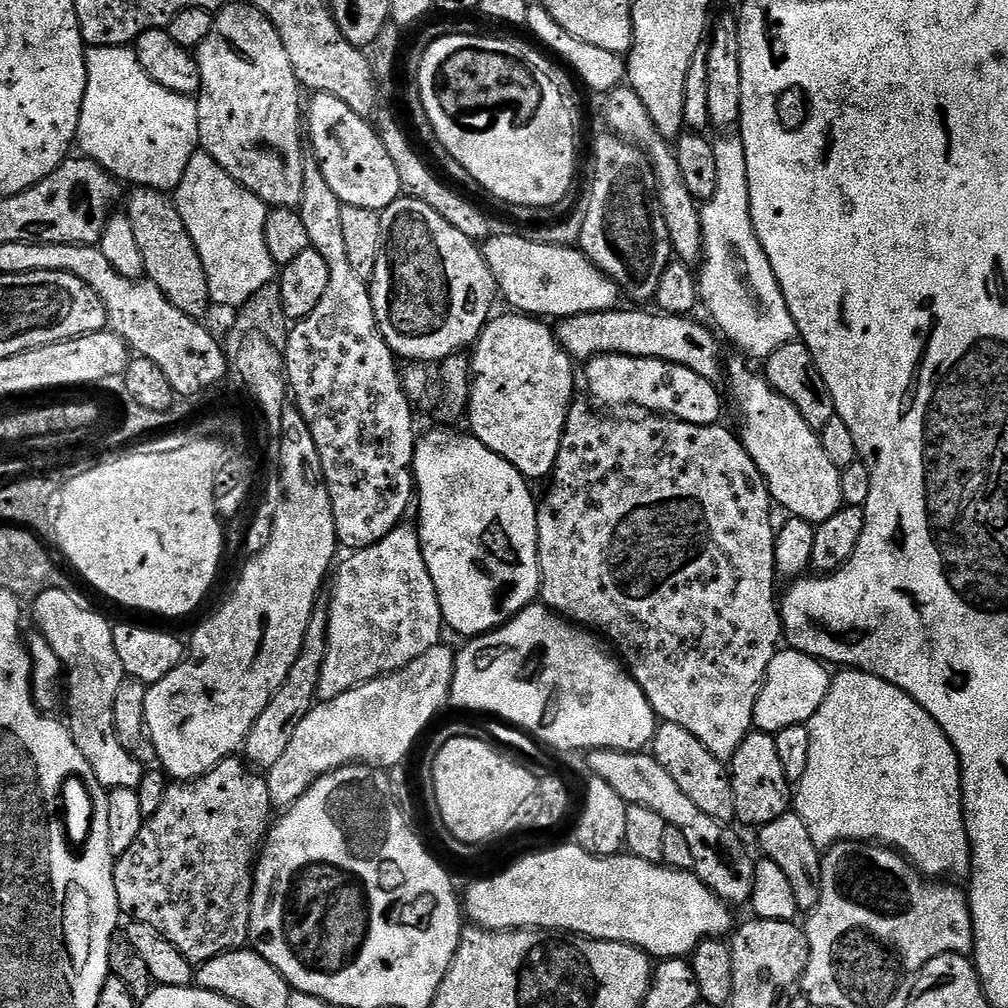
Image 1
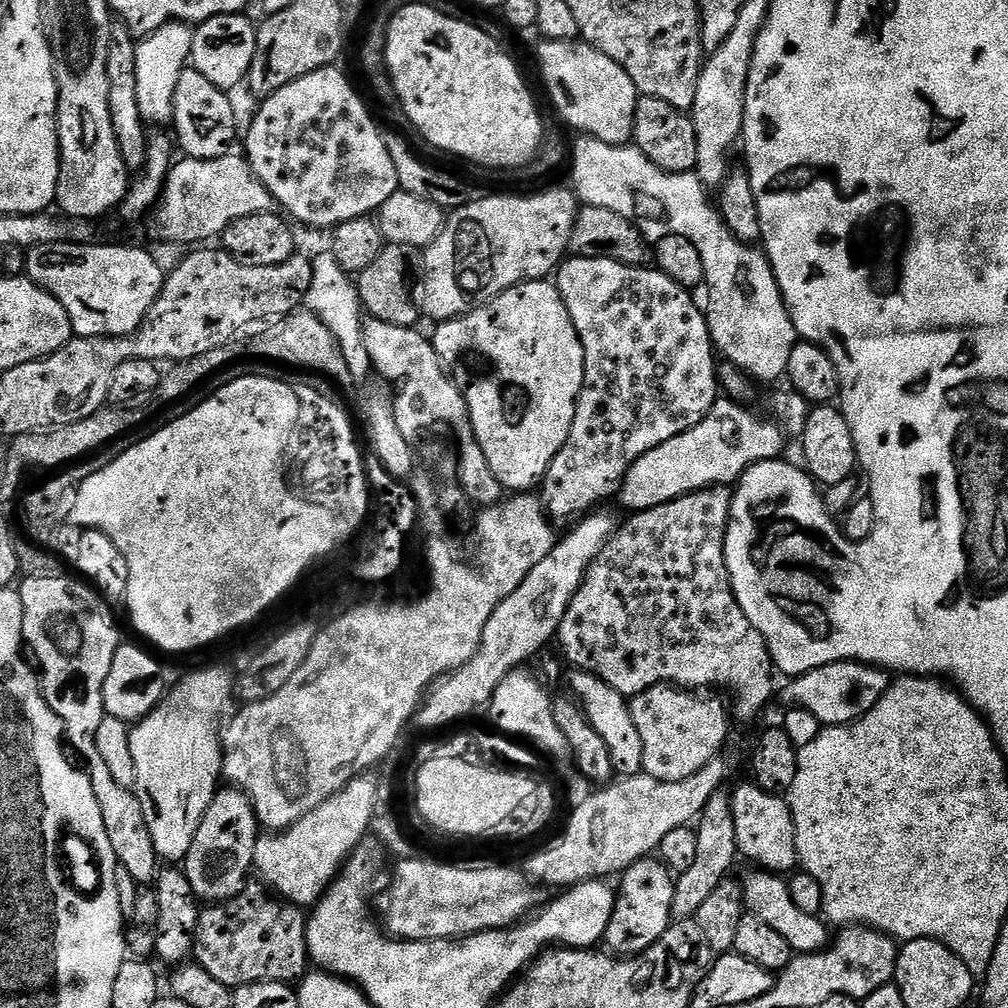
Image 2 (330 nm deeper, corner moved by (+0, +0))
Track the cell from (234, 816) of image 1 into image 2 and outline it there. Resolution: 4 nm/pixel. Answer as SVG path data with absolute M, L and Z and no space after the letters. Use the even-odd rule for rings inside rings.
M249 882L234 898L201 911L194 960L222 986L233 990L258 982L295 985L310 968L305 913L277 898L263 883Z

